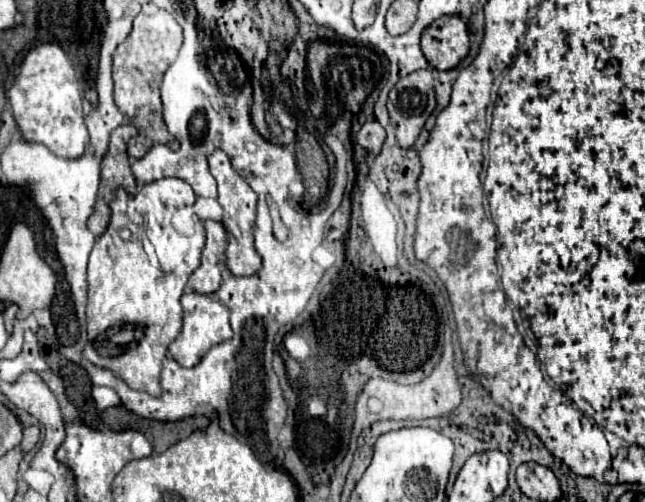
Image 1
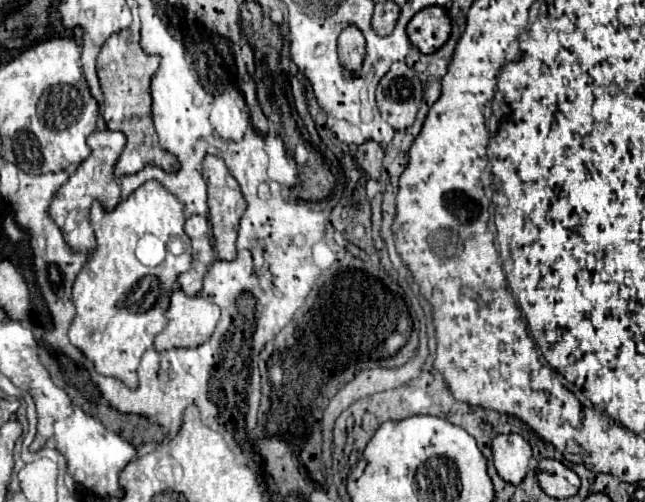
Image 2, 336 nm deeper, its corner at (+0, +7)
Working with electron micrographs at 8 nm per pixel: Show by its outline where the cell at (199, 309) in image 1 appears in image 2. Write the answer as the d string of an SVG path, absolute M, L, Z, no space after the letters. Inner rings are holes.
M178 288L170 296L170 308L166 312L166 318L168 318L168 326L166 326L166 330L162 330L156 336L154 348L160 350L160 352L162 350L172 350L172 348L196 348L212 336L212 332L214 332L214 328L220 320L220 308L214 302L200 296L200 294L198 296L188 296Z

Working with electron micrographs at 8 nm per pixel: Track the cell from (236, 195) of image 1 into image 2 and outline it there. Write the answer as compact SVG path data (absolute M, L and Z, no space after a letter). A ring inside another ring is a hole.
M218 156L204 158L204 180L208 184L208 208L210 208L210 224L214 232L216 252L220 260L234 260L236 258L236 238L238 238L238 224L242 214L246 212L246 200L240 192L236 178L228 172L226 164Z

